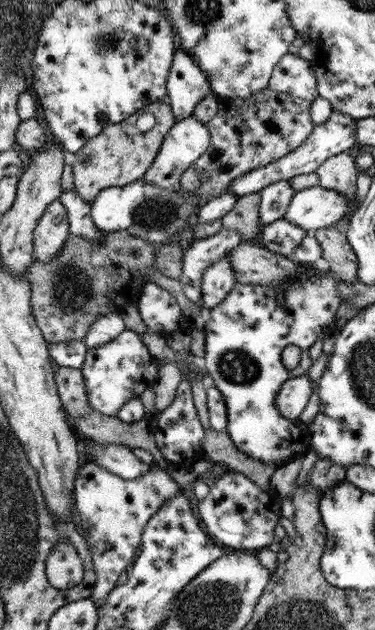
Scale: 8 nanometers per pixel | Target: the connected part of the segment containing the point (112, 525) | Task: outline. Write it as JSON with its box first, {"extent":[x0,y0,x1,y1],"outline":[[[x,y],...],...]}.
{"extent":[74,460,184,607],"outline":[[[85,460],[74,482],[77,522],[93,555],[93,569],[97,576],[91,599],[101,607],[120,575],[129,572],[141,547],[142,532],[148,520],[162,505],[184,493],[184,489],[170,476],[170,470],[160,461],[144,472],[140,478],[122,479],[111,471]]]}

